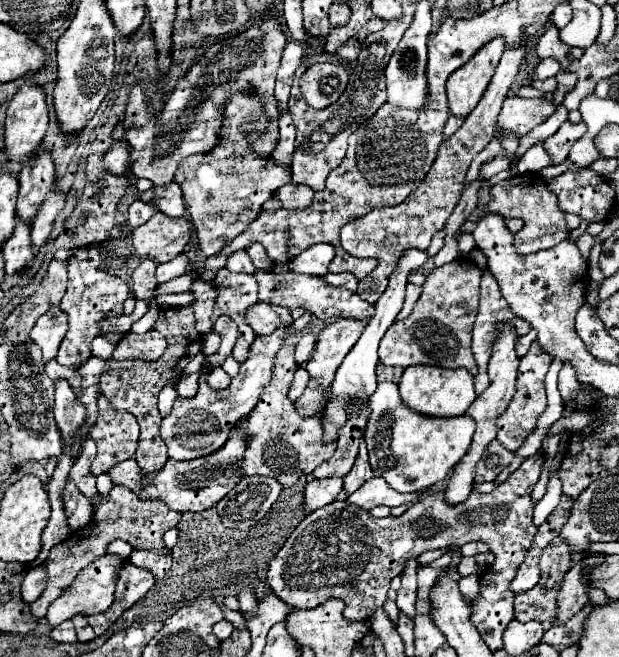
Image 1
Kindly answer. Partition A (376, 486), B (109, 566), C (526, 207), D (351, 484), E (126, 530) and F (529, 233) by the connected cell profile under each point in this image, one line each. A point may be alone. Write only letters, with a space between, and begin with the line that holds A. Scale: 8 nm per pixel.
A
B
C F
D
E

